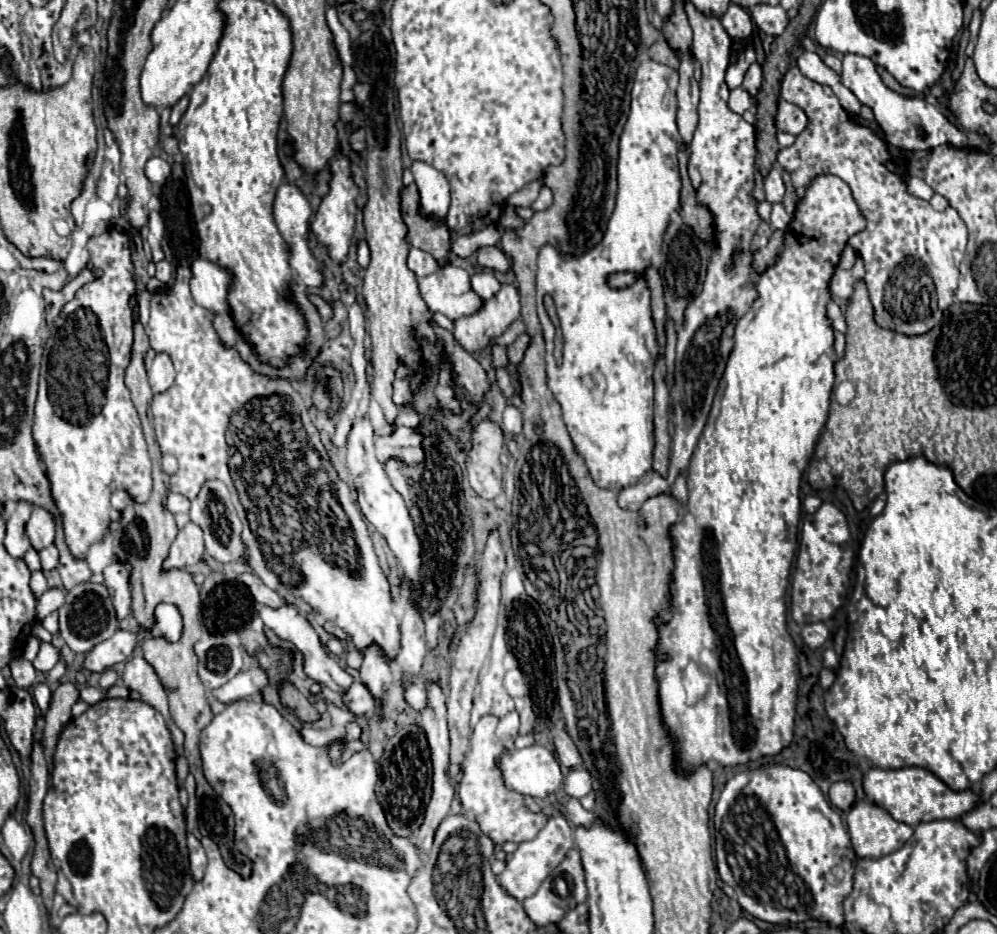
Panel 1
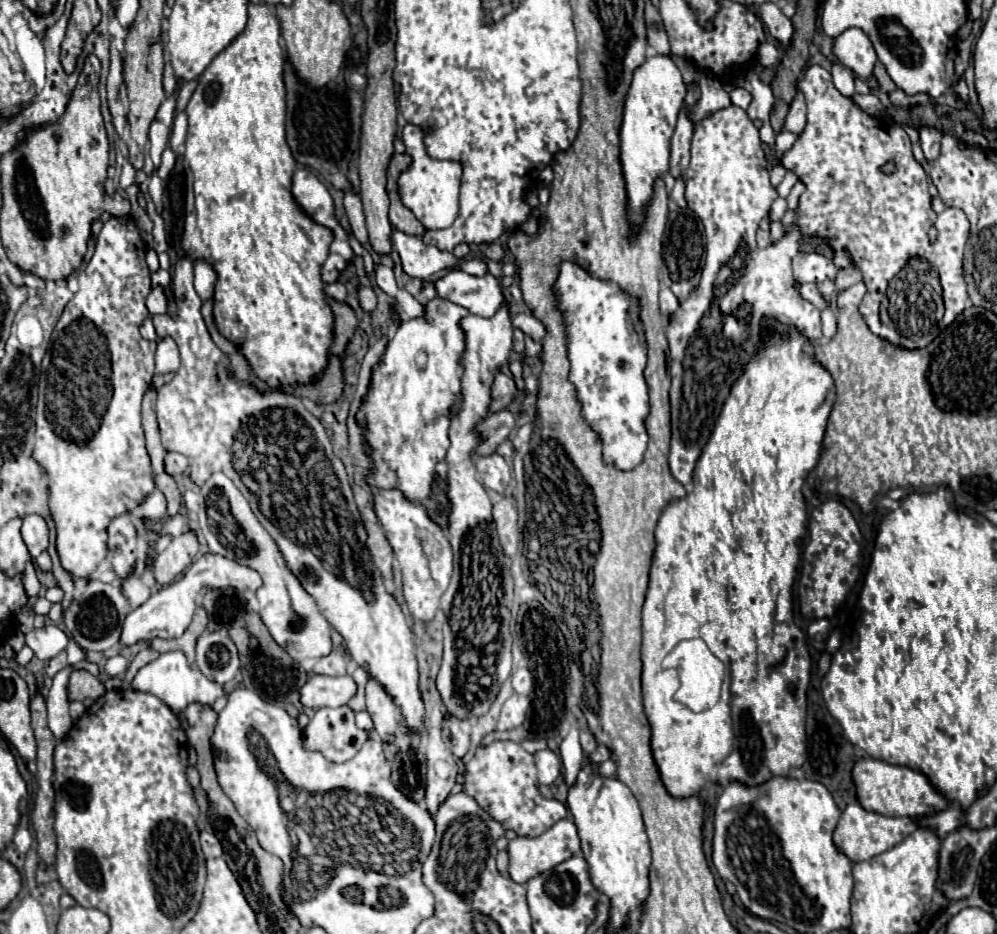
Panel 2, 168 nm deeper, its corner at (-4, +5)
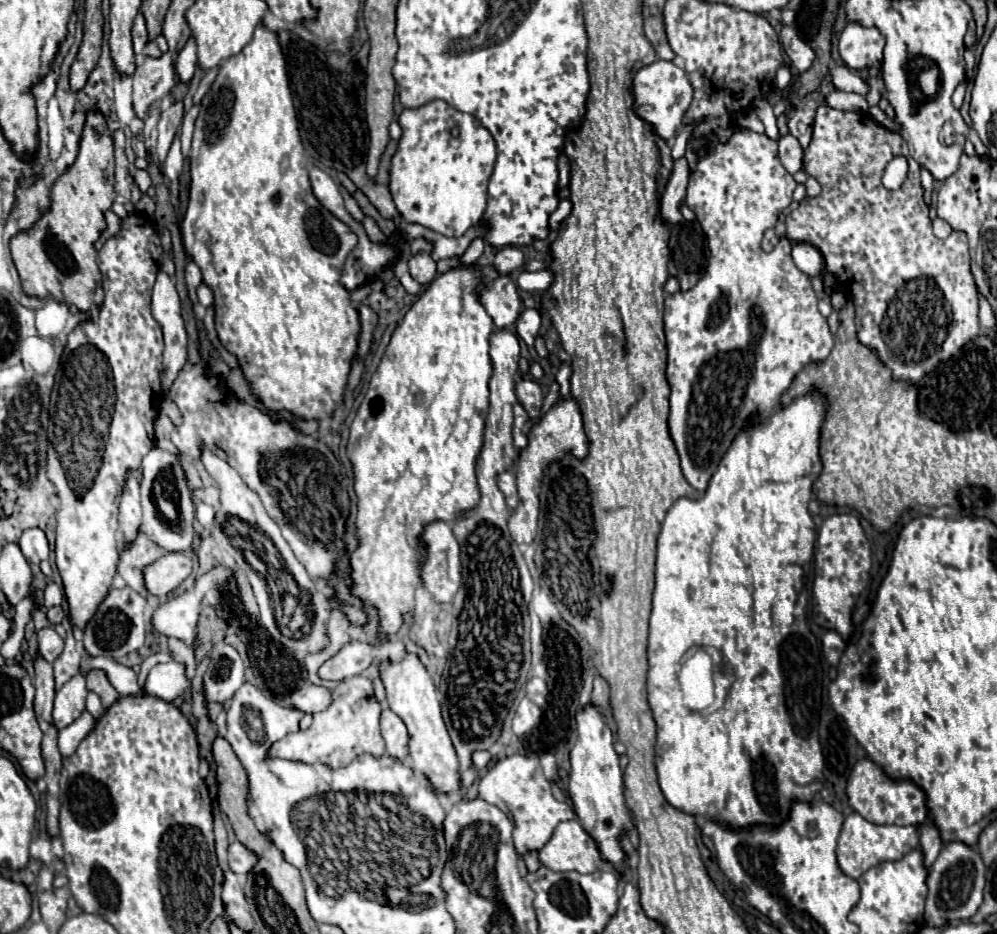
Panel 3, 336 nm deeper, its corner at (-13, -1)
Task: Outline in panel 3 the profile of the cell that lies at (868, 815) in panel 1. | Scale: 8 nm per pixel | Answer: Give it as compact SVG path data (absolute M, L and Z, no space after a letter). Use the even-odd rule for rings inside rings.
M851 813L843 821L843 829L837 843L837 861L845 875L859 879L867 869L883 863L883 861L899 861L907 853L919 847L919 831L917 827L901 827L901 825L873 825L865 821L861 815Z

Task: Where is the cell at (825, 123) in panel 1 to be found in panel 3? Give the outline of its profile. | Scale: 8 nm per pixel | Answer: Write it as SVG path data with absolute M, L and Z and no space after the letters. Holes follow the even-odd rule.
M821 101L803 167L821 183L823 191L815 199L805 197L799 207L787 215L787 239L811 243L823 253L825 271L835 275L839 289L849 295L855 305L857 341L877 353L879 361L891 369L895 381L917 383L943 359L943 343L947 343L947 339L957 339L961 349L961 337L963 345L967 345L979 335L977 287L969 269L967 235L961 231L953 231L947 239L933 235L929 207L923 201L919 181L919 163L909 157L907 143L899 133L885 129L863 113L837 111ZM897 155L909 159L907 181L897 191L889 191L881 185L881 177L887 163Z

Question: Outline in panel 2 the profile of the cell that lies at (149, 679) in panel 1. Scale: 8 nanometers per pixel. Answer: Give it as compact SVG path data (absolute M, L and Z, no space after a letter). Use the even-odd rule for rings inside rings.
M142 649L142 651L132 659L132 663L130 663L128 671L126 671L126 681L130 683L130 681L136 677L136 673L138 673L144 665L148 665L150 661L158 659L158 655L160 655L160 653L156 653L154 649Z

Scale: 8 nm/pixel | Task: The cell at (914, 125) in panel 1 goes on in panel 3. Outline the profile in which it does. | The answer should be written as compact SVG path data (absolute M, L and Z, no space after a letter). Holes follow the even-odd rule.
M847 23L839 39L839 53L847 67L865 69L877 67L883 59L885 37L877 27L863 27L859 23Z

